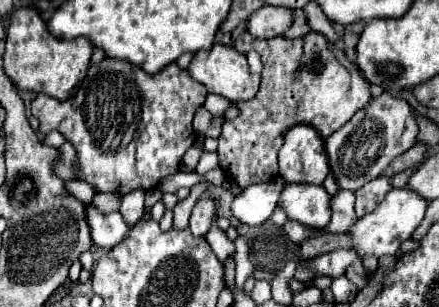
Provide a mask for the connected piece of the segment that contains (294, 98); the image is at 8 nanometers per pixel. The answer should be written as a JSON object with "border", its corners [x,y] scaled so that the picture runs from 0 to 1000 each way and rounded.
{"border":[[[563,101],[549,107],[531,147],[544,173],[585,166],[595,179],[599,231],[595,231],[595,290],[581,309],[576,329],[549,329],[540,349],[549,355],[549,375],[531,394],[513,394],[503,446],[499,446],[499,544],[544,603],[544,616],[558,616],[576,596],[617,590],[631,577],[631,498],[645,472],[645,440],[658,414],[677,401],[704,401],[727,427],[736,453],[745,453],[759,427],[781,414],[809,362],[827,355],[841,329],[841,270],[818,244],[818,225],[809,205],[795,205],[790,192],[777,192],[777,173],[768,186],[759,147],[718,101],[704,101],[695,121],[681,127],[649,127],[640,114],[622,127],[581,127]]]}

